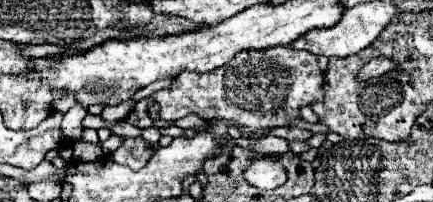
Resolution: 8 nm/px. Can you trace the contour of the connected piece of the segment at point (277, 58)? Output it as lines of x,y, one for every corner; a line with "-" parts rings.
291,47
247,49
215,71
183,71
167,89
157,91
153,97
161,105
159,117
163,121
171,123
195,113
205,121
223,119
227,125
239,129
245,139
251,139
255,133
299,121
301,107
323,101
323,79
325,73
319,69
317,57
309,51
295,51

